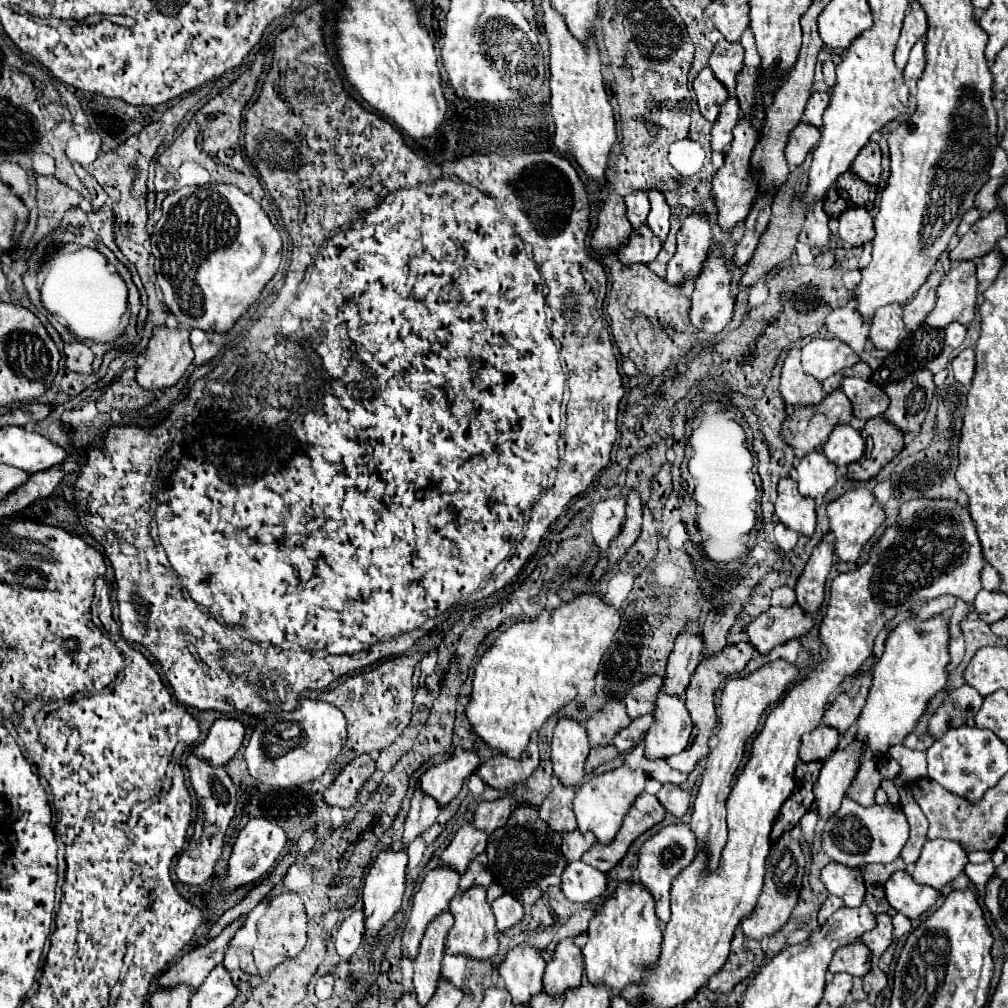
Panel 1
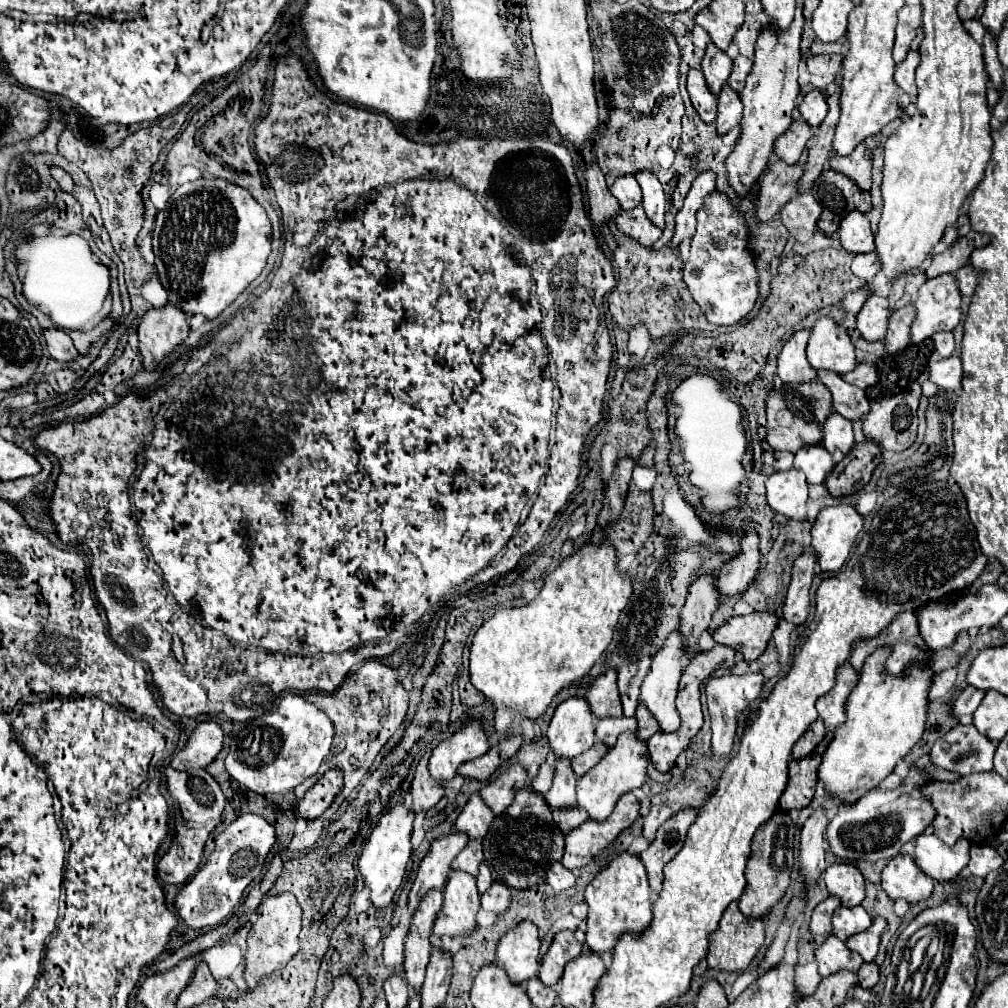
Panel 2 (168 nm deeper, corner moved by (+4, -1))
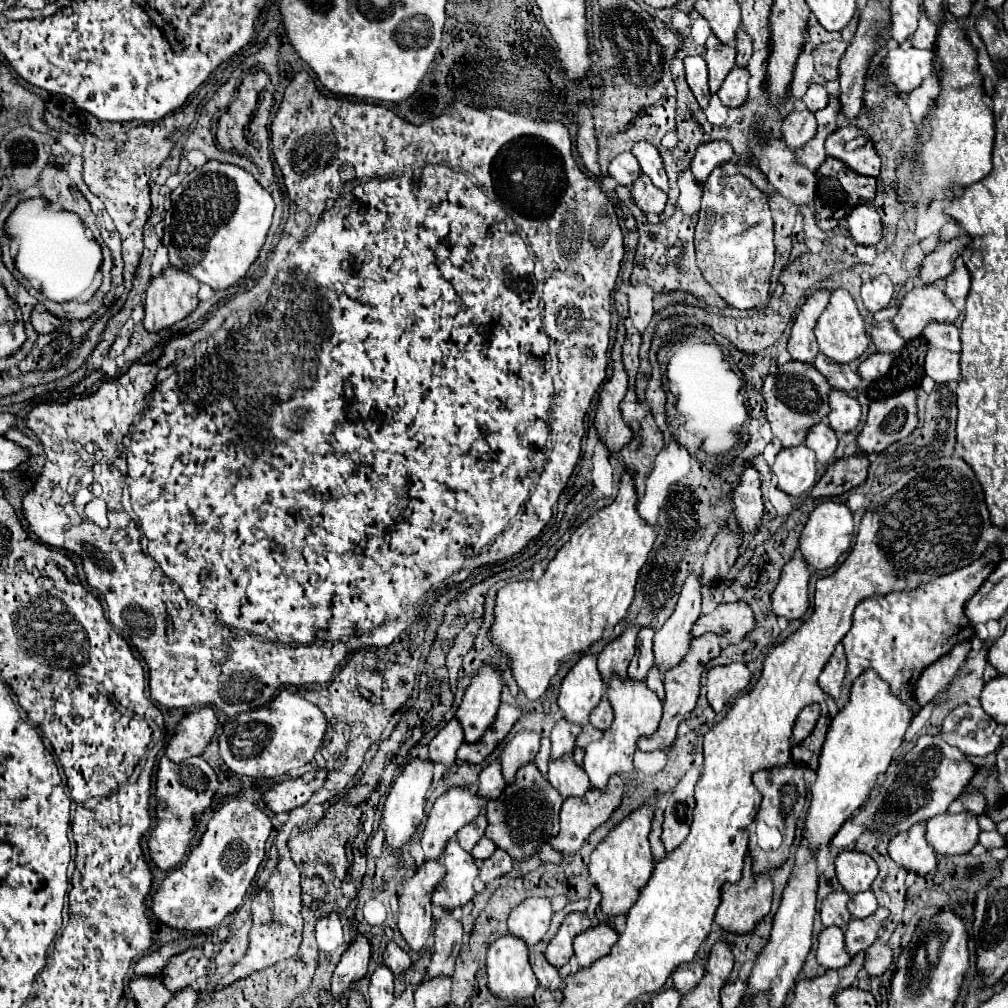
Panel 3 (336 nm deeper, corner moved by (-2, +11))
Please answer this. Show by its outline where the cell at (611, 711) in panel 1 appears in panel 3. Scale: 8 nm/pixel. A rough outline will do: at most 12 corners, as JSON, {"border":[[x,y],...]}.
{"border":[[628,628],[598,656],[598,670],[608,684],[624,680],[636,652],[640,628]]}

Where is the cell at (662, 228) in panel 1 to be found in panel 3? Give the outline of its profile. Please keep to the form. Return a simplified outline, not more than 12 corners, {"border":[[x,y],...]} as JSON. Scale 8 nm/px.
{"border":[[638,142],[632,154],[656,188],[668,192],[662,156],[648,142]]}

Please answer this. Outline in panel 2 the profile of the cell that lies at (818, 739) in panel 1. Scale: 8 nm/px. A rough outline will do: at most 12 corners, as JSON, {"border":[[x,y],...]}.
{"border":[[822,718],[794,744],[792,758],[808,756],[826,734]]}

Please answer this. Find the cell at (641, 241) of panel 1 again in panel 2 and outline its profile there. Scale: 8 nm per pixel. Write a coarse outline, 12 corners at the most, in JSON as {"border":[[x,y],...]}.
{"border":[[642,206],[622,210],[616,224],[624,234],[652,246],[662,234]]}

